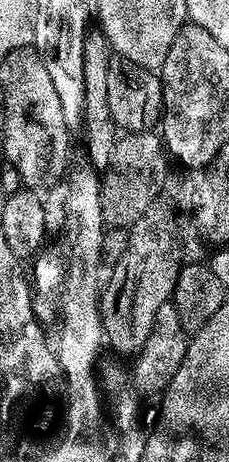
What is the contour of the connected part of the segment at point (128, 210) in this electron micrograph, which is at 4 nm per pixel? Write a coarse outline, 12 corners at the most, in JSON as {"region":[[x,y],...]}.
{"region":[[125,133],[100,174],[102,219],[128,230],[167,176],[158,134]]}

